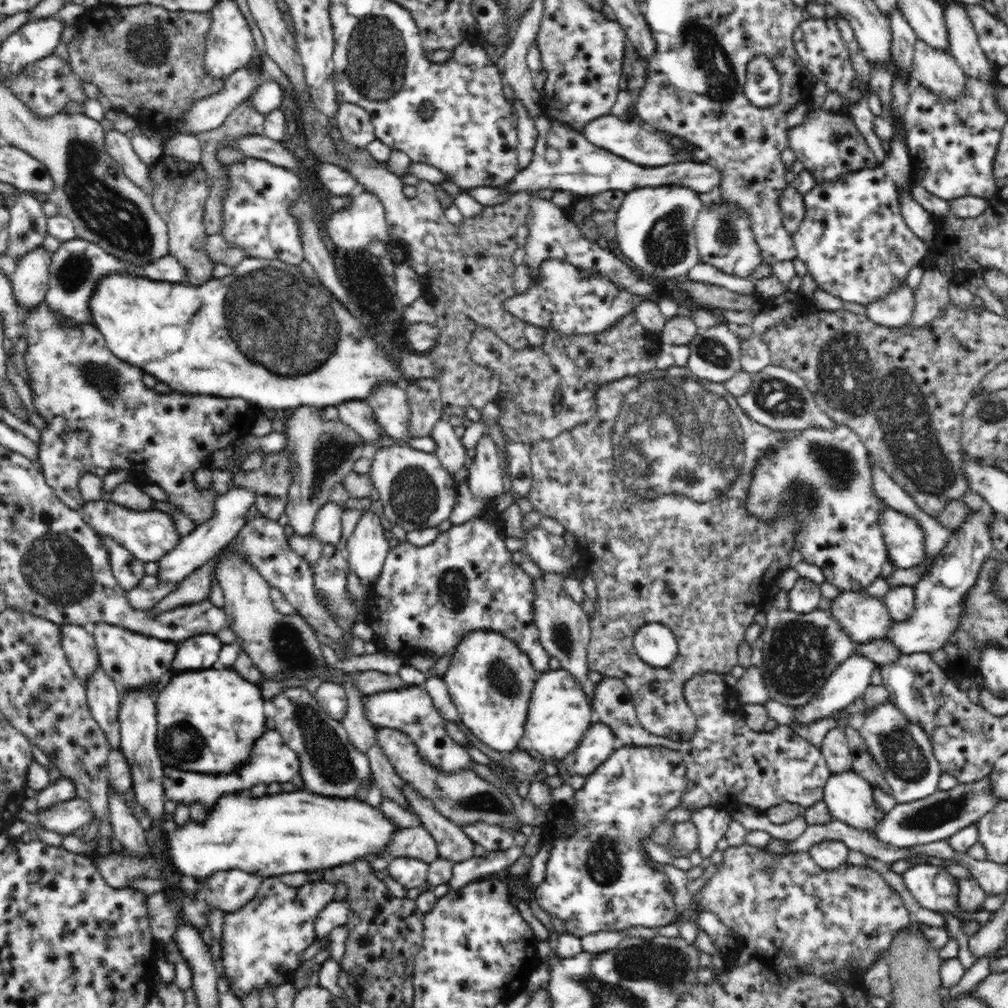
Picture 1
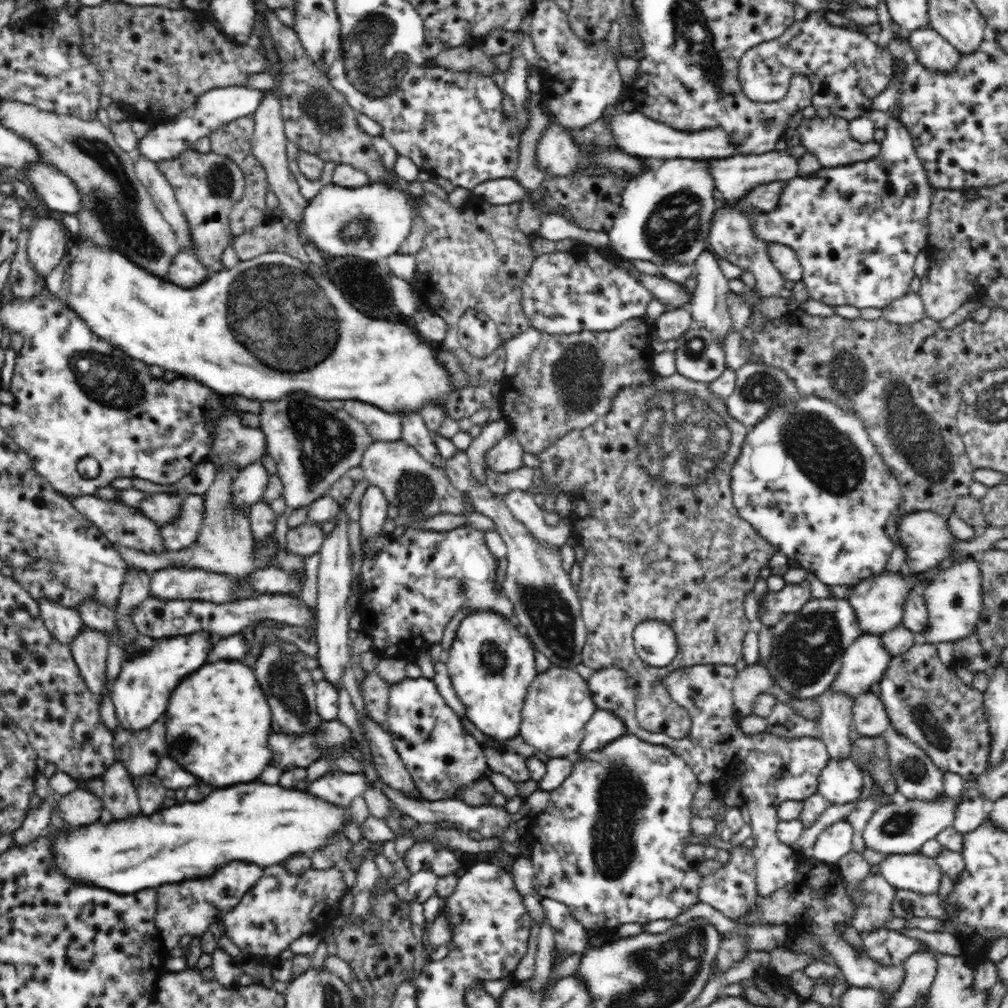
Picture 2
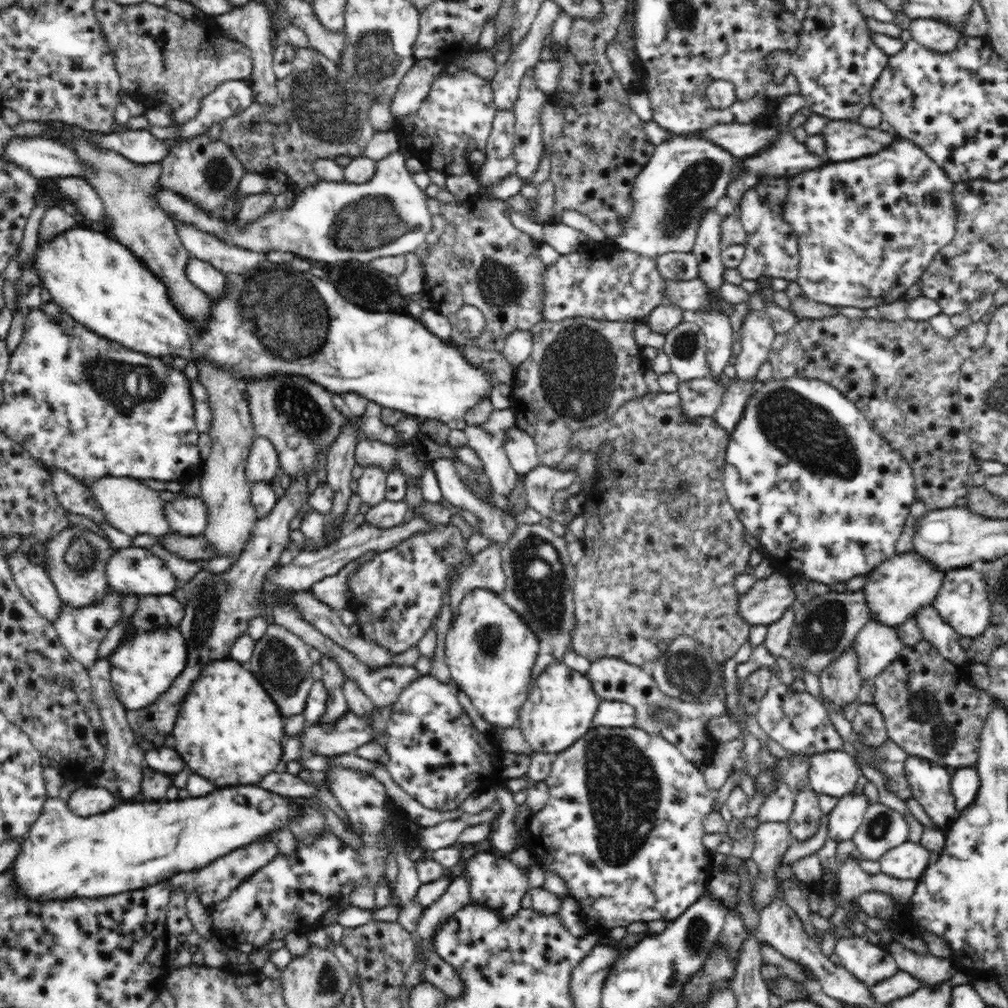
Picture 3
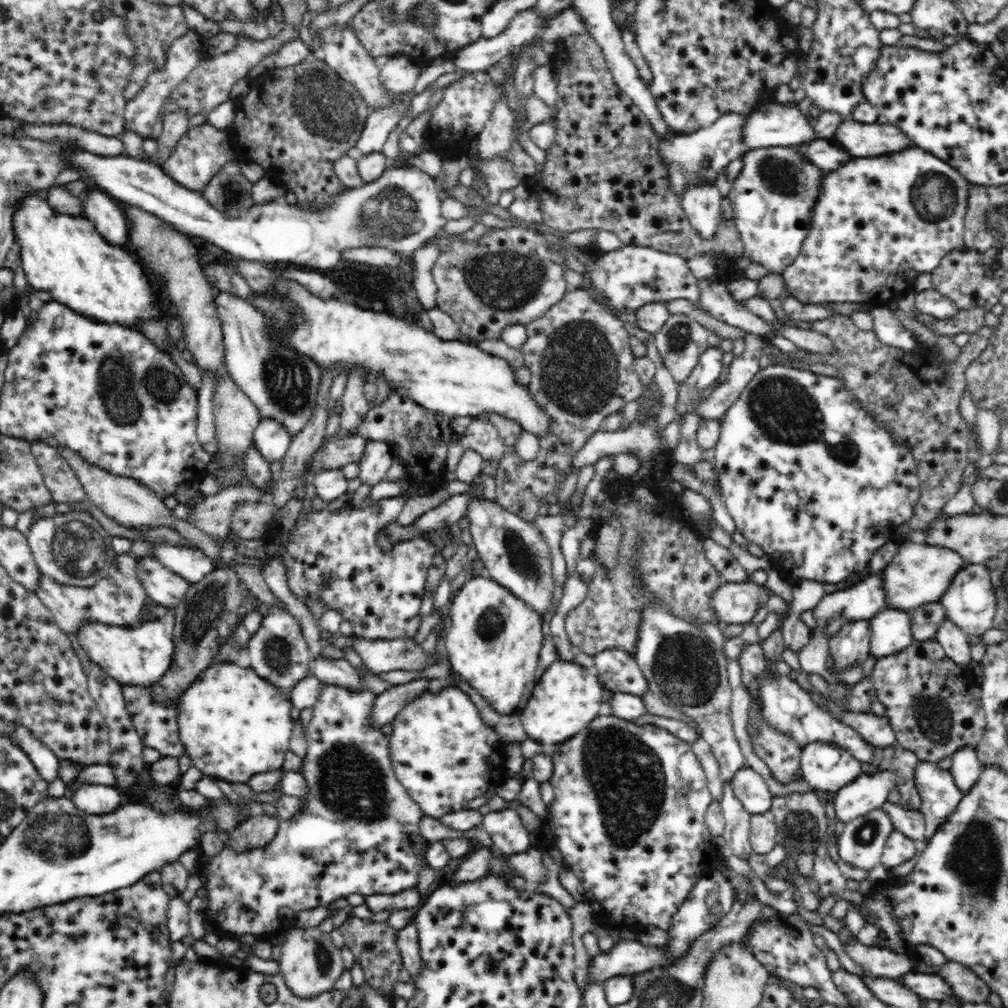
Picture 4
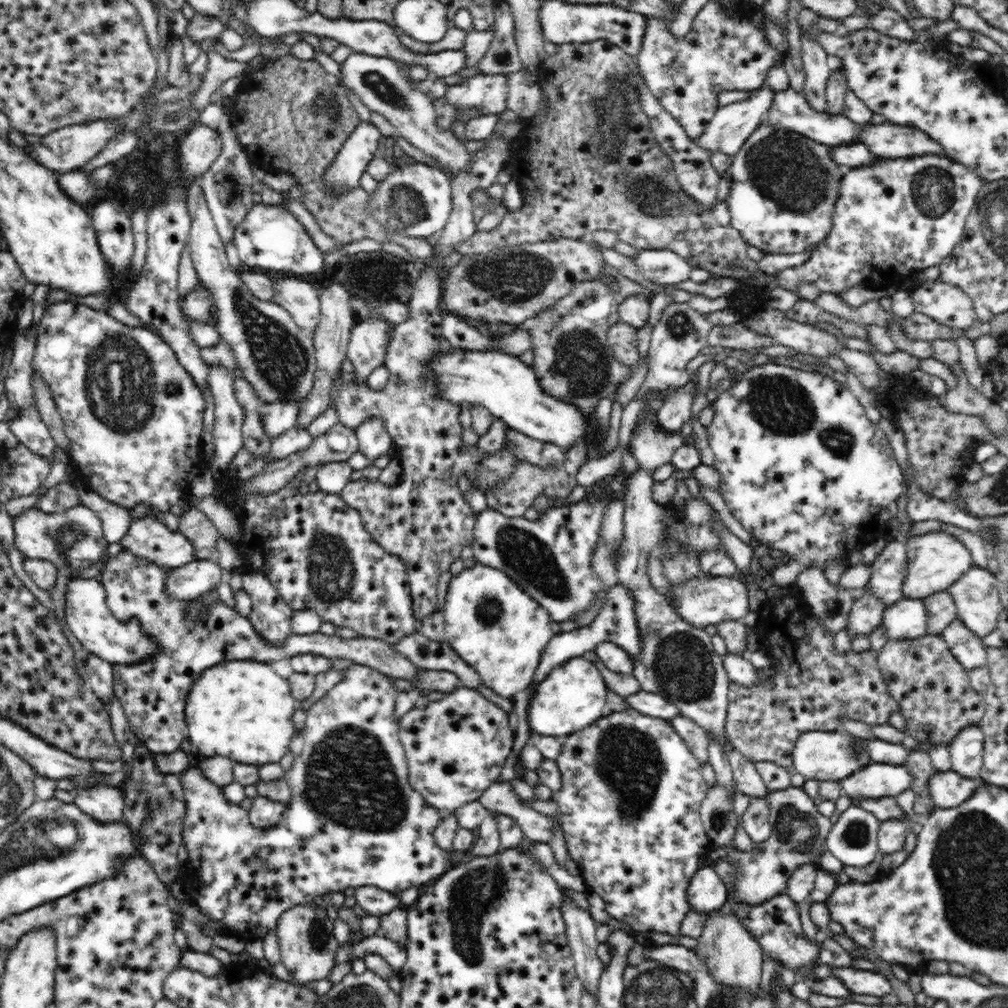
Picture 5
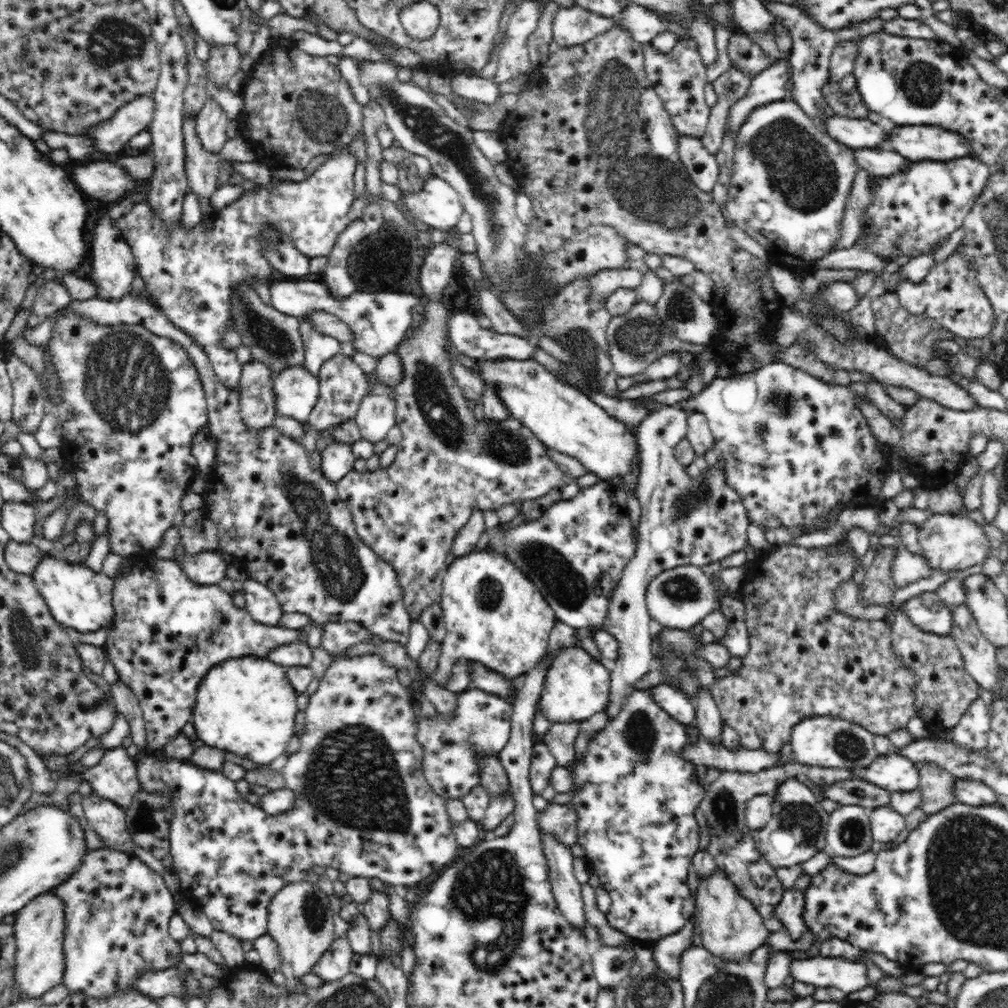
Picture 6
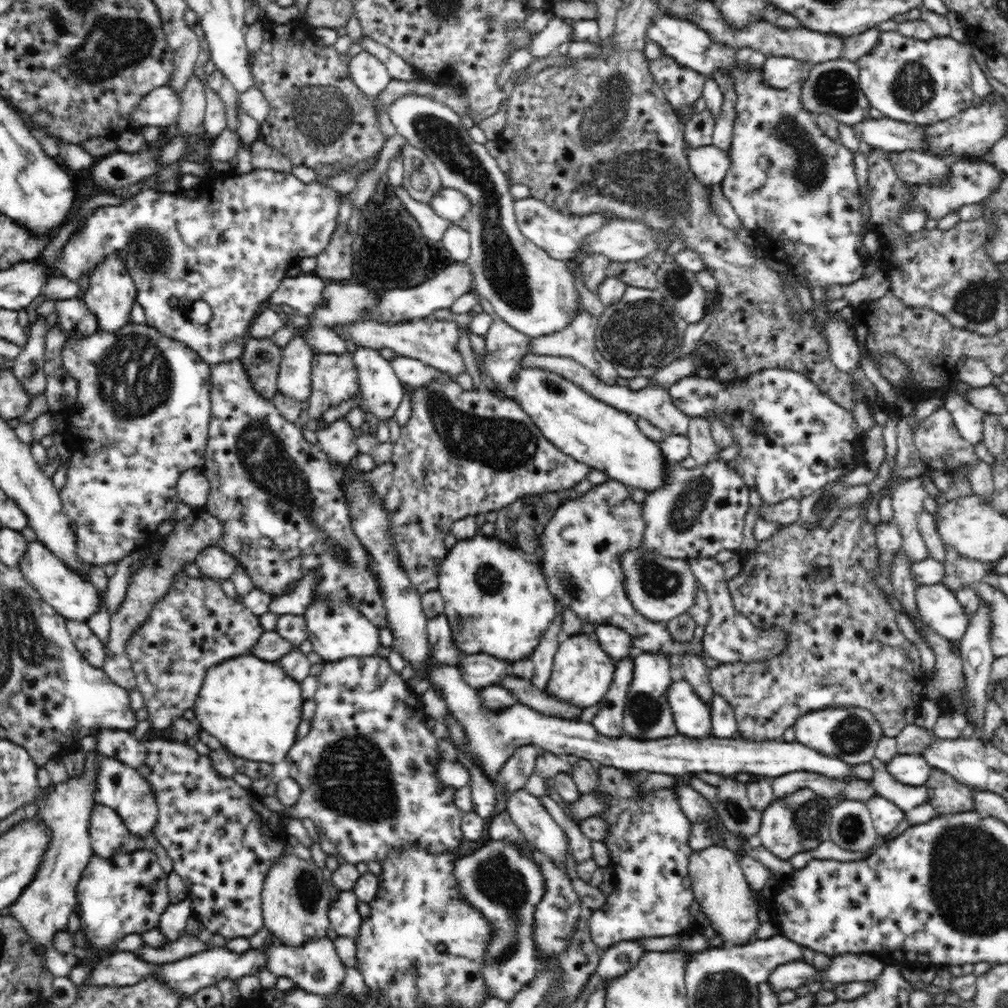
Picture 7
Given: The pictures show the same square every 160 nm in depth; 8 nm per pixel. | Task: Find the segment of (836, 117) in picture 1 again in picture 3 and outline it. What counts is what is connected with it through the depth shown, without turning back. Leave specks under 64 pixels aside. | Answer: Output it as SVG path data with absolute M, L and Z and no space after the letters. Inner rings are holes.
M827 120L825 126L821 129L823 134L826 150L825 157L831 163L845 162L856 160L868 155L876 154L880 150L884 150L894 139L898 138L893 131L882 131L881 129L868 128L857 120L854 121L830 121Z

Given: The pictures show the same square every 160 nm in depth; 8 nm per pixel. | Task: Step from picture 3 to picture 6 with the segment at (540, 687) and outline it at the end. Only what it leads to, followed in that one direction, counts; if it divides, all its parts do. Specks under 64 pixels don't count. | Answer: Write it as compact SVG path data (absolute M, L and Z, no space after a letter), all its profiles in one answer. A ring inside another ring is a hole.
M472 551L447 565L441 590L446 634L434 681L446 689L452 668L460 661L481 663L514 681L526 675L547 654L548 638L557 621L555 612L531 579L503 554ZM580 646L562 647L546 674L539 700L540 712L552 724L587 721L607 708L611 694L610 684L609 664L598 661Z

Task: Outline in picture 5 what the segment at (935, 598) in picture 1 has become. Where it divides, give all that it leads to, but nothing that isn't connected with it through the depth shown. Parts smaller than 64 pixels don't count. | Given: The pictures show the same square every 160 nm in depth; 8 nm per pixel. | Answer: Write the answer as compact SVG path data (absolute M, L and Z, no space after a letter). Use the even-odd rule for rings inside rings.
M978 566L970 567L950 586L948 591L954 599L957 618L976 636L988 636L998 626L998 616L1004 603L997 586L997 578L988 569Z

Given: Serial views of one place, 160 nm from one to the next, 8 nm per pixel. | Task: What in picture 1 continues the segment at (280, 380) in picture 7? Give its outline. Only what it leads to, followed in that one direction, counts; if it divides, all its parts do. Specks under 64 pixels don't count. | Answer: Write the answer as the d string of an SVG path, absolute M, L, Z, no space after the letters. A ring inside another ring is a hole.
M232 488L218 496L214 502L212 518L197 526L191 533L184 535L174 550L157 561L158 570L155 576L164 582L181 583L190 573L206 564L212 557L216 557L222 548L236 538L240 529L248 522L247 512L251 506L256 507L255 498L255 494L245 488Z

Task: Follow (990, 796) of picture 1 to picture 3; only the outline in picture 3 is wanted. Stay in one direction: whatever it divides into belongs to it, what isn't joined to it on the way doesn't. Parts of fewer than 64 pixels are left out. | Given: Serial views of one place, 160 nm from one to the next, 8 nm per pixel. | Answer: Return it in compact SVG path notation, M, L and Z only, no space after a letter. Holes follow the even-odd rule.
M882 803L868 805L862 824L851 840L866 860L879 860L882 855L908 840L910 825L904 815Z

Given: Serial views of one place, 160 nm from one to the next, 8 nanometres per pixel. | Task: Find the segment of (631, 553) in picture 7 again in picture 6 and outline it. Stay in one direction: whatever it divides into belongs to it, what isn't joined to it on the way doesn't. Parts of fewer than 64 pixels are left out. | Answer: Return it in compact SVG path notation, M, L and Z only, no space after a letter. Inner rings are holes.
M696 565L676 566L650 580L646 588L646 607L654 626L670 627L687 631L701 624L702 618L714 610L720 609L720 593L712 579Z

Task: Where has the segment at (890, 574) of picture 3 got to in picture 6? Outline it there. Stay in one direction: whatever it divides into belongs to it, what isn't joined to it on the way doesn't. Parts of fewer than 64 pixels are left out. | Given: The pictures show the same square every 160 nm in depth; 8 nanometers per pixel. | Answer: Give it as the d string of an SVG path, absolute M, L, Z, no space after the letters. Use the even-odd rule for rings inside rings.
M961 511L958 514L944 512L944 514L933 514L930 520L926 520L918 531L918 542L922 547L922 556L926 559L931 570L964 570L976 564L982 564L988 557L996 554L996 550L990 545L988 537L982 531L982 524L964 517Z

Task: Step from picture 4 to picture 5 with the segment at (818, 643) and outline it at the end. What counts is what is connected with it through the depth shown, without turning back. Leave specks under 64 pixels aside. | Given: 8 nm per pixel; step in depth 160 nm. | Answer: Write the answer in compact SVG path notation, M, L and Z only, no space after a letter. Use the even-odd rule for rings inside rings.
M813 566L798 574L795 586L823 628L837 633L847 626L857 591L838 590L837 584L830 583L824 572Z

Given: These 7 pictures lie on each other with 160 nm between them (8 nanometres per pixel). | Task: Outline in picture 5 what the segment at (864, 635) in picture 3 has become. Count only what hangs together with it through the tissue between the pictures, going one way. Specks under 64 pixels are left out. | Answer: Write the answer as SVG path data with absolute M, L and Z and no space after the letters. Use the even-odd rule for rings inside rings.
M903 597L884 609L881 626L885 628L888 641L918 638L925 634L927 610L922 598Z

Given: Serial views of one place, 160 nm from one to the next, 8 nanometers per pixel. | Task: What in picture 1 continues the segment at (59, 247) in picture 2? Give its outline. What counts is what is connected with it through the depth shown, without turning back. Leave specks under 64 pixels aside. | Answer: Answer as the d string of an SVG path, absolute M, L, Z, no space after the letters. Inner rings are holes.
M43 246L30 250L16 262L15 271L7 276L20 307L34 309L45 300L51 254Z

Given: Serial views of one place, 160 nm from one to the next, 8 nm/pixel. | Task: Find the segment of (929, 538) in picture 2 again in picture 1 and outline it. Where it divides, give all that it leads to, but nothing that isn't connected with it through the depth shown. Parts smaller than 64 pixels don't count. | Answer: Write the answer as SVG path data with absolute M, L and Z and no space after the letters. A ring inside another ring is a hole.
M890 507L879 512L879 525L888 545L888 561L899 568L912 568L925 557L925 534L909 516Z

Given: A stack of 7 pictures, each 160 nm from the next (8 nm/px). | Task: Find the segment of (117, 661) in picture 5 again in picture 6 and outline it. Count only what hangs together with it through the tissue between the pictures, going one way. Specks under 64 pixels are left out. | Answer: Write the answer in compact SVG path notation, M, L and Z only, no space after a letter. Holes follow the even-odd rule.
M49 553L43 554L40 564L34 566L31 576L49 606L52 616L64 626L71 626L84 633L96 632L105 627L113 628L113 577L94 572L85 564L50 557Z

